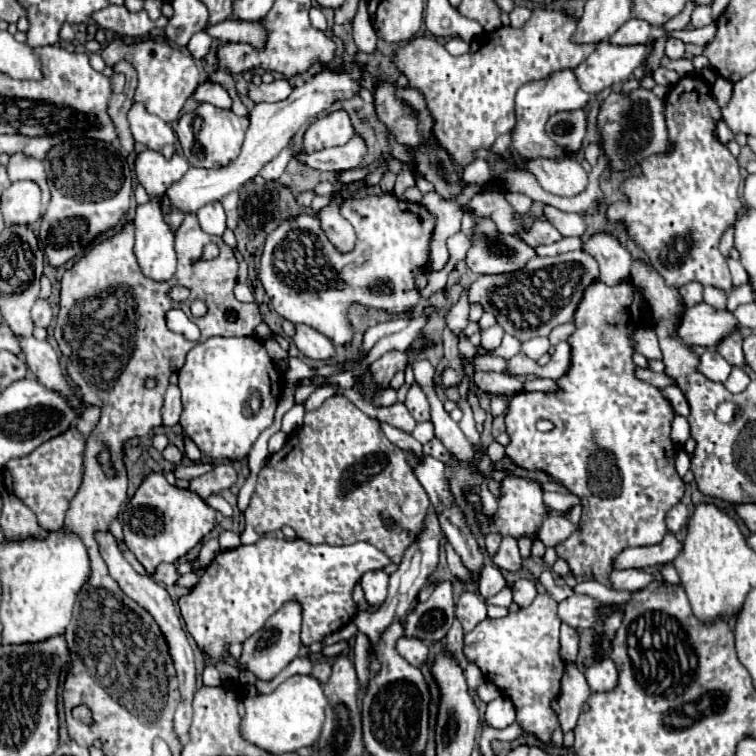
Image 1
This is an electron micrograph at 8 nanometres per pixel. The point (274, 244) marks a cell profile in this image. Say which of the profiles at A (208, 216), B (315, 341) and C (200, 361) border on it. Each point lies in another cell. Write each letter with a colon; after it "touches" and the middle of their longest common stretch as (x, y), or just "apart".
A: apart
B: touches (318, 332)
C: apart

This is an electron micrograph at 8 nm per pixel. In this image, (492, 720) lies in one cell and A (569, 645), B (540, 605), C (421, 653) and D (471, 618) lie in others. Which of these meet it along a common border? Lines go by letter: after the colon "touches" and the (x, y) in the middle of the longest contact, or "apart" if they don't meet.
A: apart
B: touches (512, 704)
C: apart
D: apart

